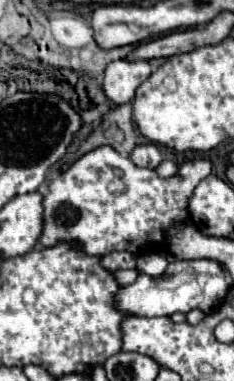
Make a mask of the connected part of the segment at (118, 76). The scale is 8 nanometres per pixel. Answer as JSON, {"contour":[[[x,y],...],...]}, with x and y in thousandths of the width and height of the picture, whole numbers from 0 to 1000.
{"contour":[[[491,157],[449,178],[449,252],[491,273],[543,273],[568,262],[577,231],[637,194],[645,173],[628,157]]]}

